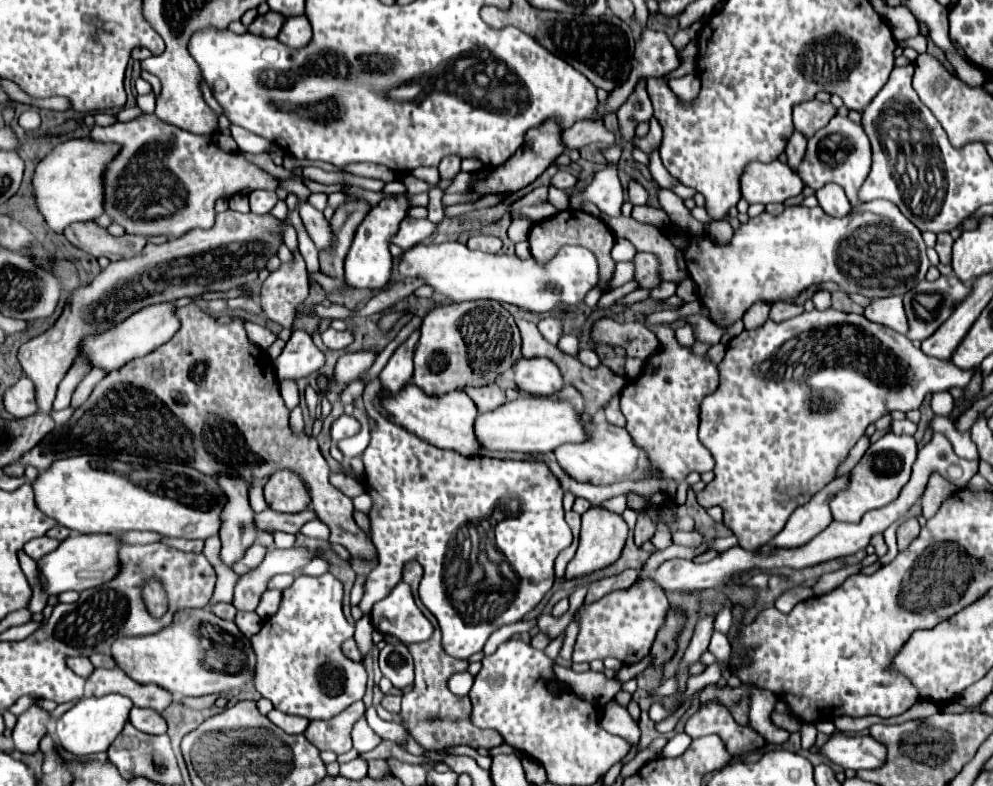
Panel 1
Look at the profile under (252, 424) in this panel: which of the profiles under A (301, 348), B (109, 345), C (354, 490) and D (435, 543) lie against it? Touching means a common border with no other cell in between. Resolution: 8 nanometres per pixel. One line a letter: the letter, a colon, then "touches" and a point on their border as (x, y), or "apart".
A: touches (274, 371)
B: touches (154, 348)
C: touches (338, 488)
D: touches (374, 546)

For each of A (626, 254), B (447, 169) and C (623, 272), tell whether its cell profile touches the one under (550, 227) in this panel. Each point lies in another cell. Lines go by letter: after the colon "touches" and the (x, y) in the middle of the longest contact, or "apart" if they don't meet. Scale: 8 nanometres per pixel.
A: touches (611, 250)
B: apart
C: touches (611, 277)

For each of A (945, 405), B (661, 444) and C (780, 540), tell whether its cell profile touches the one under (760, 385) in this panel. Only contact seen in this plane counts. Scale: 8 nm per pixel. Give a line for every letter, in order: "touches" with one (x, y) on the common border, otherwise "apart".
A: touches (939, 391)
B: touches (698, 420)
C: touches (794, 510)

